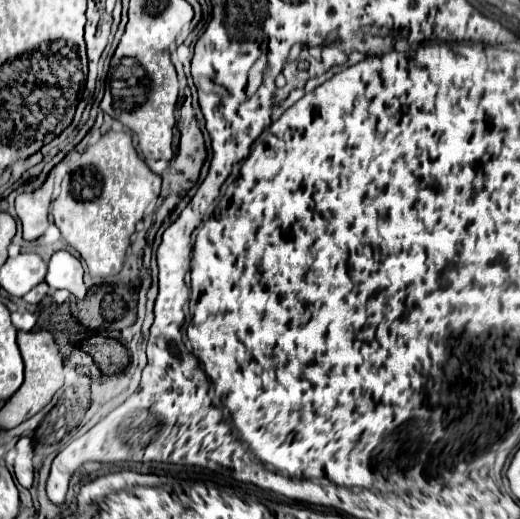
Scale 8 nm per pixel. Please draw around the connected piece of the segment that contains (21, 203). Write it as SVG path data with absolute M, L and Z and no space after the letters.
M50 175L40 189L16 197L16 215L22 223L22 237L26 241L34 241L46 231L52 191L54 191L54 177Z

